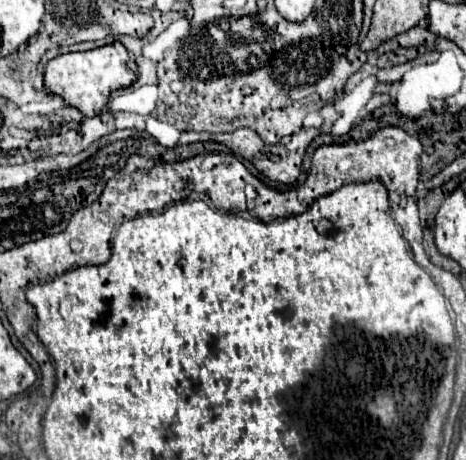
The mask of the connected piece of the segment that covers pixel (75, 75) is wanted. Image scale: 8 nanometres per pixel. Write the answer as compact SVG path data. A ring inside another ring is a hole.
M115 41L105 47L97 47L83 53L67 53L51 59L45 65L45 89L47 93L63 97L63 101L75 109L79 109L85 117L99 115L109 101L109 95L117 89L133 85L137 77L137 65L133 57L129 57L127 49Z

